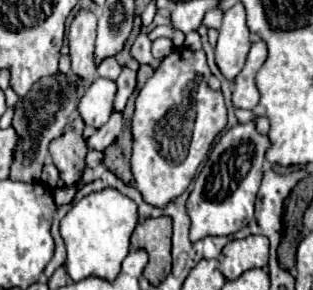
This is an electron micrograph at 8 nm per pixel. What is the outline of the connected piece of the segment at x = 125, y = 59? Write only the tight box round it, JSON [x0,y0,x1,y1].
[117,19,139,69]

